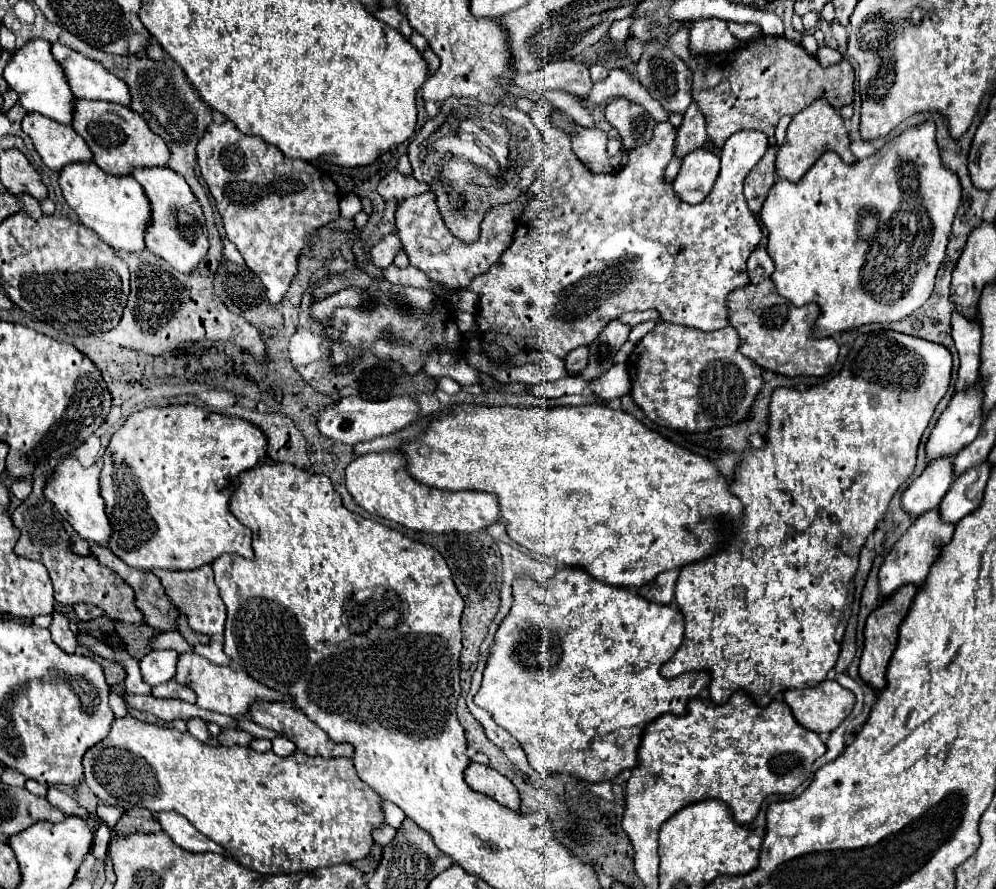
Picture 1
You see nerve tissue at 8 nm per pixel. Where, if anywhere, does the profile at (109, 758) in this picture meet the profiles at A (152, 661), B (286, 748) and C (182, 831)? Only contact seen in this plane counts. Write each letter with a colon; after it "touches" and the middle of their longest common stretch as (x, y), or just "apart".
A: apart
B: touches (283, 757)
C: touches (197, 828)

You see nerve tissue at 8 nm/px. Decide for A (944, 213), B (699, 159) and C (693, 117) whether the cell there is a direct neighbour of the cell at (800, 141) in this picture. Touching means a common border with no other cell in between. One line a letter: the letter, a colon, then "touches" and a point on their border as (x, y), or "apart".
A: touches (815, 162)
B: apart
C: apart

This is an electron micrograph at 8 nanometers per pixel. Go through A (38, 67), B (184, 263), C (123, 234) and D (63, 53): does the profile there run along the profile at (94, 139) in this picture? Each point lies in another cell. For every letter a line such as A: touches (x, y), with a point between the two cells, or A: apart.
A: touches (74, 112)
B: touches (149, 167)
C: touches (108, 173)
D: touches (104, 101)

